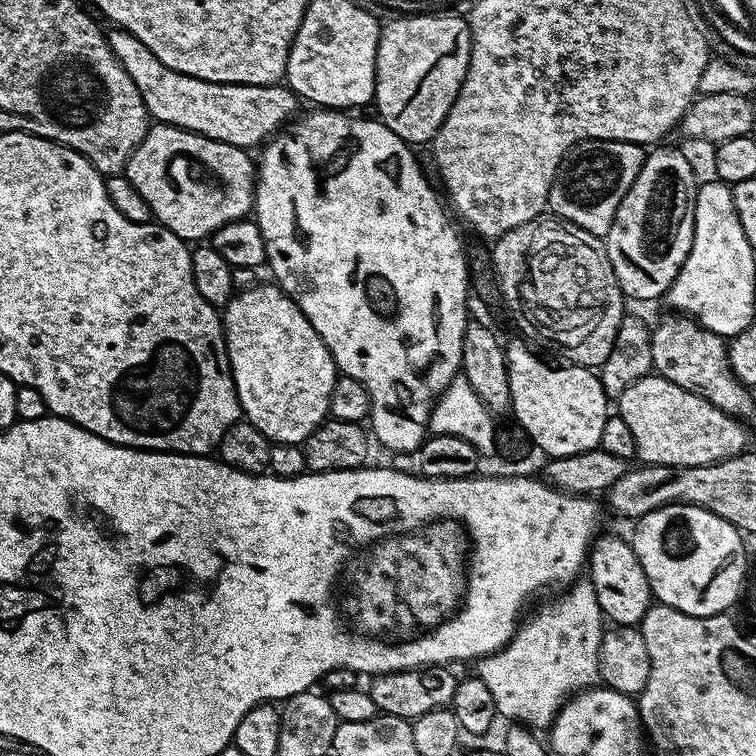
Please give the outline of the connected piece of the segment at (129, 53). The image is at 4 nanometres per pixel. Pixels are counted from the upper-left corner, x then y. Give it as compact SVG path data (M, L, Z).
M119 26L111 30L113 32L107 33L110 50L126 74L134 78L134 86L138 86L138 94L142 94L142 102L146 102L148 115L153 121L172 124L175 128L197 132L211 140L252 150L252 147L255 149L275 136L297 115L298 97L283 83L250 86L206 82L202 78L170 70L170 66L162 63L134 34Z

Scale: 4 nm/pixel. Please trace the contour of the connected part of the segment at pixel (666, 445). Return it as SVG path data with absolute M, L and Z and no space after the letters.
M649 374L638 378L618 397L618 414L630 426L636 447L635 459L640 464L657 464L671 468L706 466L734 458L749 447L748 432L737 417L718 410L706 398L674 386L666 378Z

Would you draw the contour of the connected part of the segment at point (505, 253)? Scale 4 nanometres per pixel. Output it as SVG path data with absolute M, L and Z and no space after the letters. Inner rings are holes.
M537 218L518 226L491 245L492 265L496 268L496 276L500 280L503 303L506 308L508 304L517 326L520 327L519 335L525 341L533 345L541 344L542 347L565 356L569 365L599 369L600 365L606 362L606 358L610 358L618 326L626 314L624 291L618 286L614 266L610 266L608 250L601 237L573 224L564 227L556 218L544 219Z

